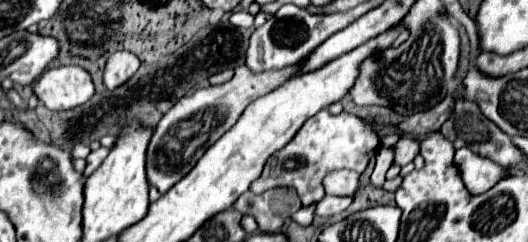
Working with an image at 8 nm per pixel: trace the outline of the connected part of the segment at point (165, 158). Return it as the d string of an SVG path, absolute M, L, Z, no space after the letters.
M301 59L297 65L287 69L261 71L261 73L253 73L247 65L241 65L235 69L235 75L231 81L223 85L199 89L193 95L179 99L173 105L173 109L159 121L159 125L155 127L153 139L149 143L149 151L147 151L149 183L157 187L159 193L167 193L177 181L181 181L181 177L185 177L185 173L189 173L189 169L193 169L193 165L197 163L197 157L201 157L201 153L205 153L205 149L209 149L209 145L213 145L217 137L223 137L237 123L237 117L241 117L241 113L245 111L245 105L253 103L257 97L289 81L303 63L305 59Z

